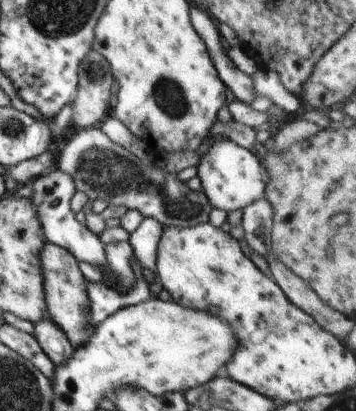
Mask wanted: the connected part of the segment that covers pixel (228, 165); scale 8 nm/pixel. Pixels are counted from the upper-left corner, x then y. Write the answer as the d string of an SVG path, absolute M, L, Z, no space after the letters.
M226 138L219 143L208 145L208 149L196 167L197 176L201 179L202 191L214 208L227 213L242 211L251 203L264 199L269 175L268 171L262 171L262 165L256 158L254 150L240 147Z

